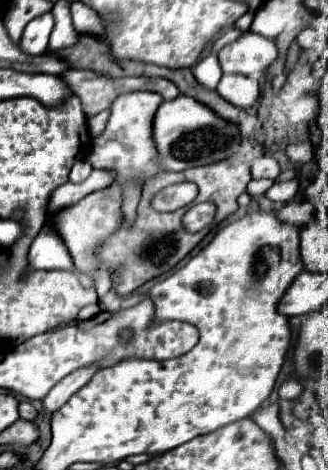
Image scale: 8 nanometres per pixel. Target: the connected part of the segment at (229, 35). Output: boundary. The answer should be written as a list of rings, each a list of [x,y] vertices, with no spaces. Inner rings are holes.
[[[230,28],[230,30],[226,30],[216,42],[214,42],[214,46],[212,46],[212,50],[220,50],[222,46],[226,46],[226,44],[230,44],[230,42],[234,42],[234,40],[238,40],[242,36],[242,32],[238,30],[238,28]]]

